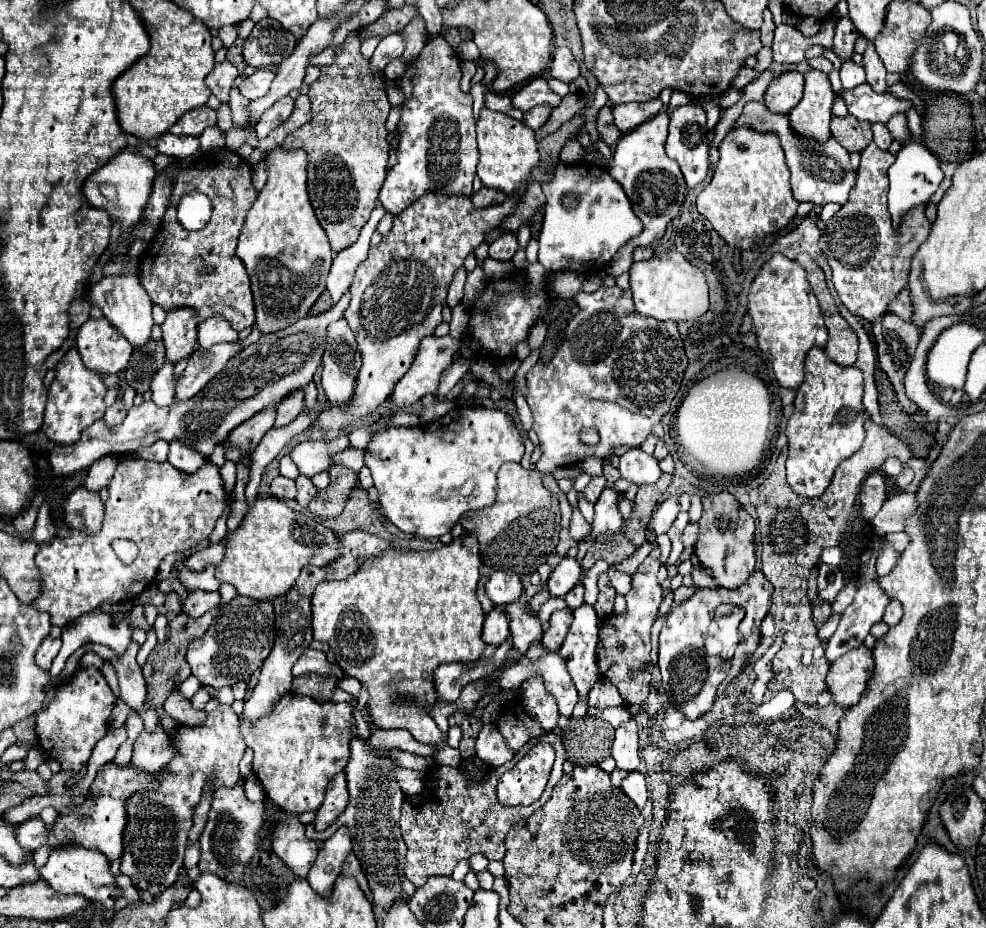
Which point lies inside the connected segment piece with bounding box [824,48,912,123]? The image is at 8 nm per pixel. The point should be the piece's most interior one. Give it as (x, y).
(863, 102)

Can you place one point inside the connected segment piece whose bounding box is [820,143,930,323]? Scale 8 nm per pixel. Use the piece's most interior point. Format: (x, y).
(867, 272)

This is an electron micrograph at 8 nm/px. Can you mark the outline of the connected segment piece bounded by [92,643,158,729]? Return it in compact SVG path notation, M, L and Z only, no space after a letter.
M130 643L130 647L126 649L126 653L116 659L114 653L104 645L92 645L92 651L98 653L105 660L112 661L116 673L118 673L118 683L120 683L120 699L130 705L136 713L142 715L146 729L154 729L156 727L156 711L146 711L144 709L144 699L146 699L146 681L142 677L142 669L136 663L136 653L138 653L138 645Z

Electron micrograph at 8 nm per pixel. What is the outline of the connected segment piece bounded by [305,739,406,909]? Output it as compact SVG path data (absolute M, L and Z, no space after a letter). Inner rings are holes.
M354 739L350 751L352 751L352 759L344 769L348 779L348 791L350 791L350 803L346 811L336 819L334 825L328 827L327 834L317 832L312 823L306 825L305 833L309 839L325 841L338 827L346 825L352 835L352 849L362 863L364 875L368 877L374 903L388 909L388 905L392 905L398 897L404 897L400 887L400 877L404 875L406 845L398 825L404 793L400 791L400 785L396 781L398 761L392 759L392 753L398 749L388 749L388 747L378 749L378 747L370 747L370 739Z

